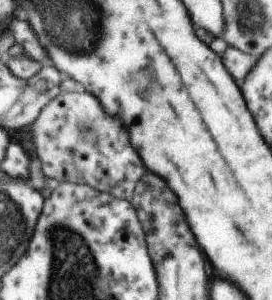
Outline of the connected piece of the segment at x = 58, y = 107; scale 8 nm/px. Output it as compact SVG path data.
M78 89L74 93L62 92L52 102L49 102L36 122L31 141L35 152L42 162L44 176L58 180L58 182L71 182L74 184L87 184L101 192L112 194L117 199L131 202L137 185L145 176L147 169L140 155L130 144L129 131L119 116L111 116L103 109L100 99L88 90Z

